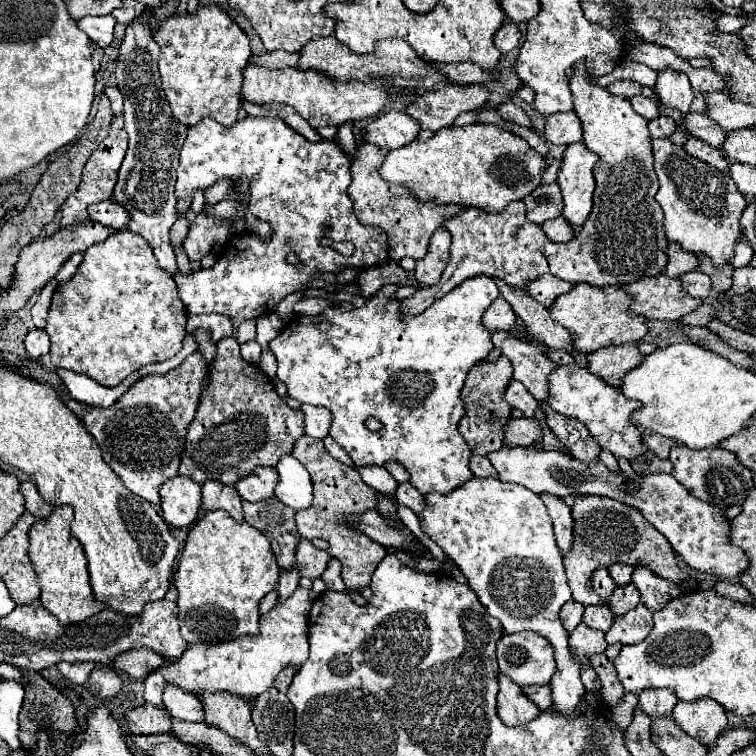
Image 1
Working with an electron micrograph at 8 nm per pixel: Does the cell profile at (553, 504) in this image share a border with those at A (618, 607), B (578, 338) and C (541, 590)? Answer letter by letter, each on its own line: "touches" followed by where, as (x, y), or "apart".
A: apart
B: apart
C: touches (551, 524)

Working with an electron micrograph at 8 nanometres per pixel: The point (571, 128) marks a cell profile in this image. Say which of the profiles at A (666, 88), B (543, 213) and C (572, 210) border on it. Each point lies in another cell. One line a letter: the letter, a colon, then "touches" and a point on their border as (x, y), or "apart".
A: apart
B: apart
C: touches (574, 143)

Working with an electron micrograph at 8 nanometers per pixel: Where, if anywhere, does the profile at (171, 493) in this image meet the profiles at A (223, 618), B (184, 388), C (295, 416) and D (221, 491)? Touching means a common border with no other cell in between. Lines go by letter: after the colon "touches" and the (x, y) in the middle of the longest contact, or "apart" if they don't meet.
A: touches (196, 520)
B: touches (159, 489)
C: touches (190, 477)
D: touches (200, 498)

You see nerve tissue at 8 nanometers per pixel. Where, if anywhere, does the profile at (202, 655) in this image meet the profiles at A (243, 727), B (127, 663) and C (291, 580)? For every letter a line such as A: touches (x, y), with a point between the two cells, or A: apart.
A: touches (226, 690)
B: touches (153, 670)
C: touches (290, 596)

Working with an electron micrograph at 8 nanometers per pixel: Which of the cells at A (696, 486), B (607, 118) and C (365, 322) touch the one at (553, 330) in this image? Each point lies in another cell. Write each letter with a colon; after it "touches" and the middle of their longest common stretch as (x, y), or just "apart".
A: apart
B: touches (507, 283)
C: touches (496, 285)

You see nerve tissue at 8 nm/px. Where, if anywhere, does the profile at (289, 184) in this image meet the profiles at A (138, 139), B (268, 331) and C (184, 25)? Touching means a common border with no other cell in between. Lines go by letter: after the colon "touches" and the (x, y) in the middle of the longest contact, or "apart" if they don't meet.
A: touches (176, 174)
B: touches (264, 314)
C: touches (216, 121)

